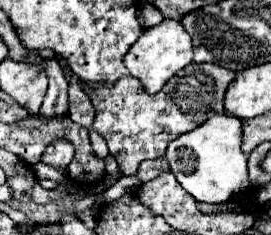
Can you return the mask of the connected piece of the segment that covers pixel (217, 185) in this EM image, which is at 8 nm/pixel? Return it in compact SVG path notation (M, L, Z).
M214 114L210 120L172 140L164 154L170 172L198 202L220 204L230 196L248 190L252 184L246 170L246 154L242 152L242 120L230 114Z

